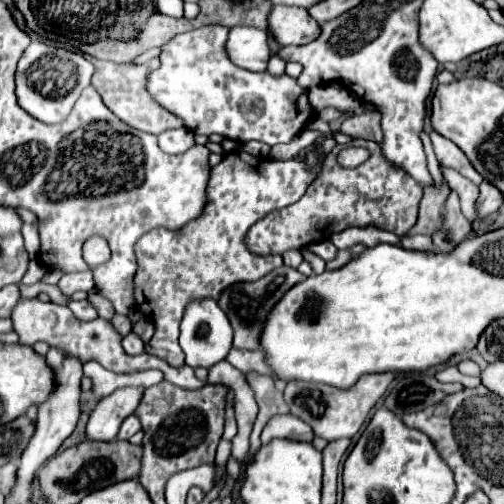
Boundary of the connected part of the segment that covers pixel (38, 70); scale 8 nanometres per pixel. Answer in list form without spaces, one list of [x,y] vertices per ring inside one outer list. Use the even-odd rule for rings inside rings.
[[[33,41],[25,49],[17,65],[17,73],[15,73],[17,101],[29,115],[37,117],[43,123],[61,123],[69,117],[81,91],[91,85],[93,73],[95,67],[83,55],[41,41]]]

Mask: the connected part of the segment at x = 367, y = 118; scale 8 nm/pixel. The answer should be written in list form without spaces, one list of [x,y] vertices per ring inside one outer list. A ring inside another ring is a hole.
[[[363,113],[363,115],[351,115],[343,121],[341,131],[359,137],[359,139],[382,141],[383,129],[381,129],[381,115],[379,113]]]

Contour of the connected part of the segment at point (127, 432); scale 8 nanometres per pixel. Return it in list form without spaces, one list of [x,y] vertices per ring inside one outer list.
[[[129,415],[129,417],[123,421],[123,425],[121,425],[119,433],[117,433],[117,439],[125,441],[125,439],[129,439],[131,435],[135,435],[139,429],[141,429],[141,423],[139,423],[139,419],[137,419],[135,415]]]

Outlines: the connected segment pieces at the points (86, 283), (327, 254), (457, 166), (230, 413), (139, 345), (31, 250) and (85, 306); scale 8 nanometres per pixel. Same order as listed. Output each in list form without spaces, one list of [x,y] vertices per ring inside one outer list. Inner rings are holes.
[[[91,271],[67,273],[65,277],[61,277],[61,281],[57,285],[65,297],[71,297],[75,291],[91,291],[93,289],[93,275],[91,275]]]
[[[331,241],[311,243],[307,249],[309,249],[311,253],[315,253],[315,255],[319,255],[323,261],[331,261],[331,259],[335,259],[335,257],[337,257],[337,251],[339,251]]]
[[[431,131],[429,133],[431,141],[433,141],[433,149],[435,149],[435,155],[437,155],[437,161],[443,165],[443,167],[451,167],[455,171],[459,171],[463,177],[471,179],[475,185],[479,185],[483,181],[483,177],[473,169],[473,165],[469,163],[469,159],[465,157],[465,153],[449,139],[445,139],[443,135]]]
[[[226,403],[223,439],[225,439],[225,441],[231,441],[231,439],[235,437],[235,433],[237,433],[237,422],[234,407],[231,407],[230,403]]]
[[[129,333],[127,337],[123,337],[123,349],[127,355],[139,355],[143,353],[143,341],[135,333]]]
[[[23,225],[23,237],[25,237],[25,249],[31,259],[36,259],[40,249],[39,233],[31,225]]]
[[[87,299],[71,301],[69,309],[75,313],[75,317],[79,317],[79,321],[93,321],[93,319],[97,319],[97,311],[93,309],[93,305]]]

